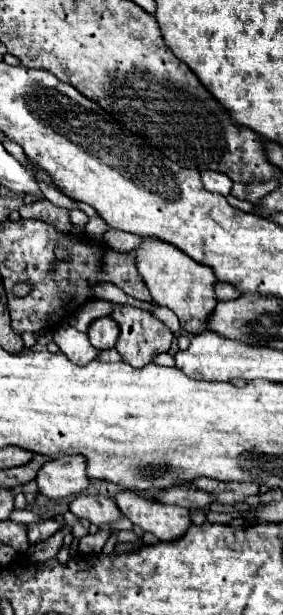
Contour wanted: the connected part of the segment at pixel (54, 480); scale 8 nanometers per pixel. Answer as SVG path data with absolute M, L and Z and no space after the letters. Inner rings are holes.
M64 456L46 462L38 472L38 490L48 498L64 498L80 494L88 486L86 458L84 456Z

